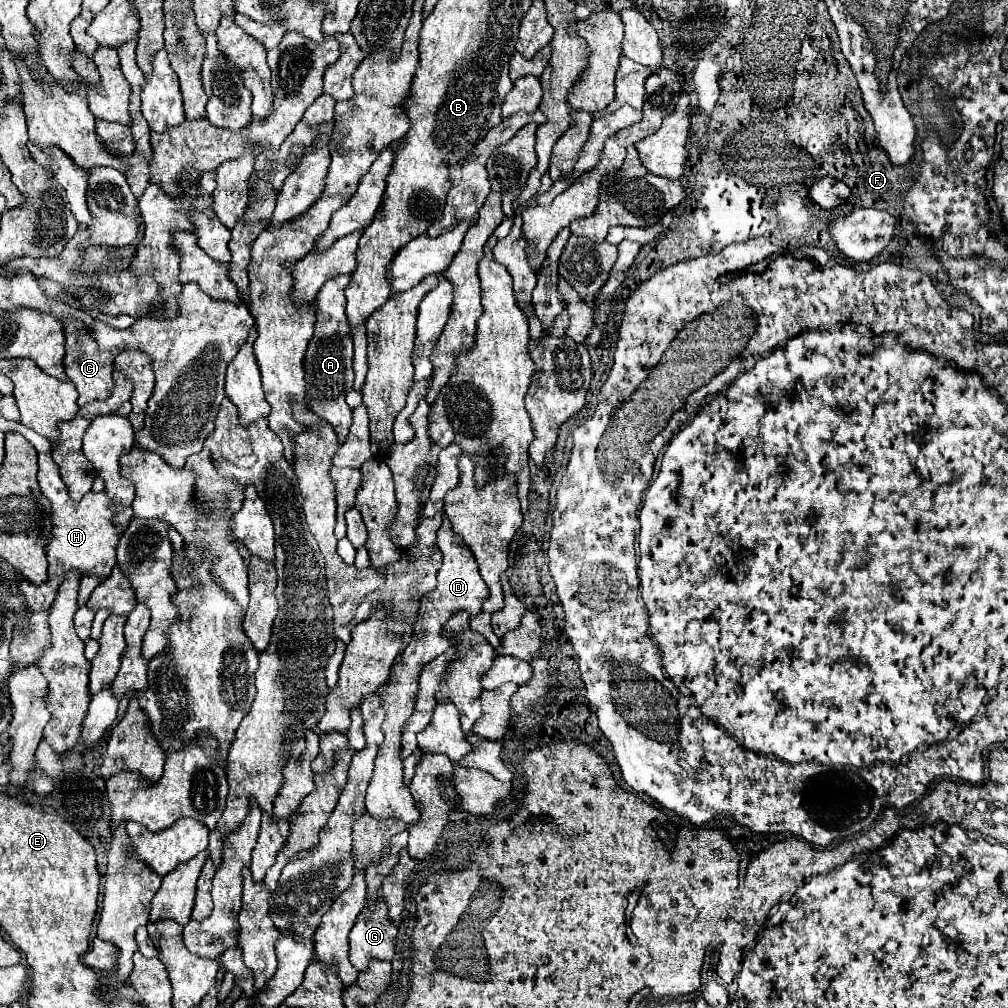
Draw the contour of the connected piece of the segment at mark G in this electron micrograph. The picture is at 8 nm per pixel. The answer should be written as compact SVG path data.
M379 898L375 910L363 908L363 912L355 920L355 926L349 932L351 964L359 972L363 972L369 964L369 958L391 962L391 958L395 956L395 938L397 928L389 920L385 900Z

